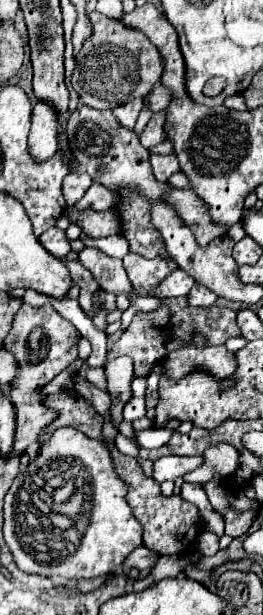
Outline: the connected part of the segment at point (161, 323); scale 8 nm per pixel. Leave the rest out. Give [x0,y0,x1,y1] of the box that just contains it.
[107,296,241,376]

